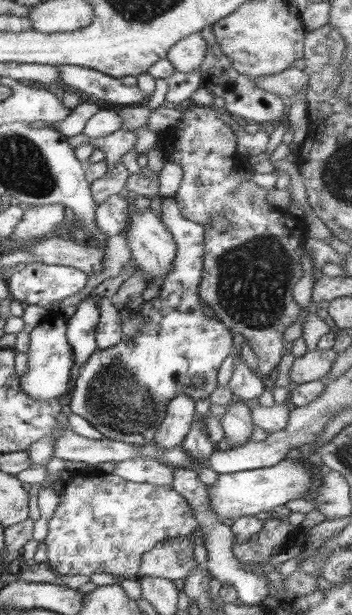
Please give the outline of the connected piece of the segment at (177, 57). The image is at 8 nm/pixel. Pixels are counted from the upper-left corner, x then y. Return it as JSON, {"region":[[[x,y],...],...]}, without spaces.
{"region":[[[194,33],[176,42],[168,51],[167,58],[176,72],[190,73],[203,63],[207,48],[204,37],[200,33]]]}

